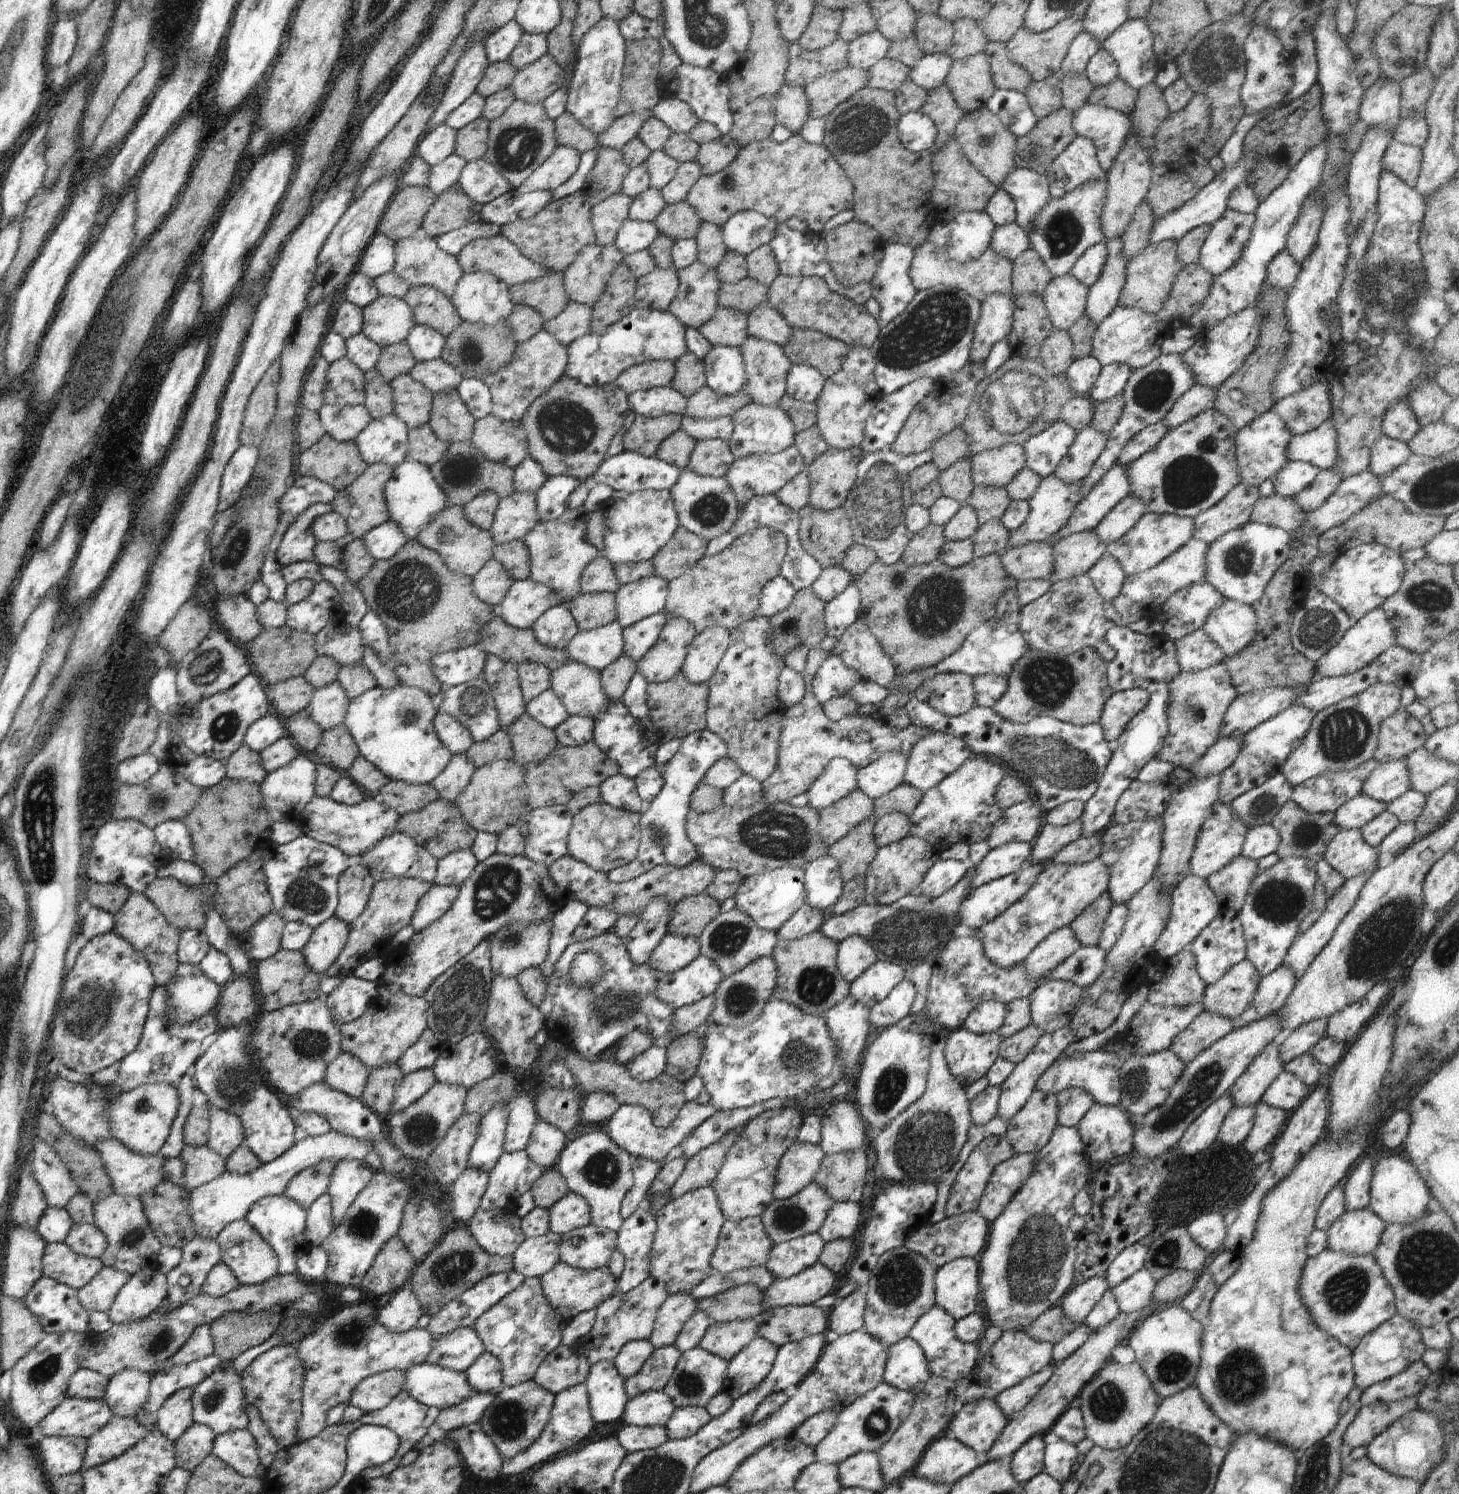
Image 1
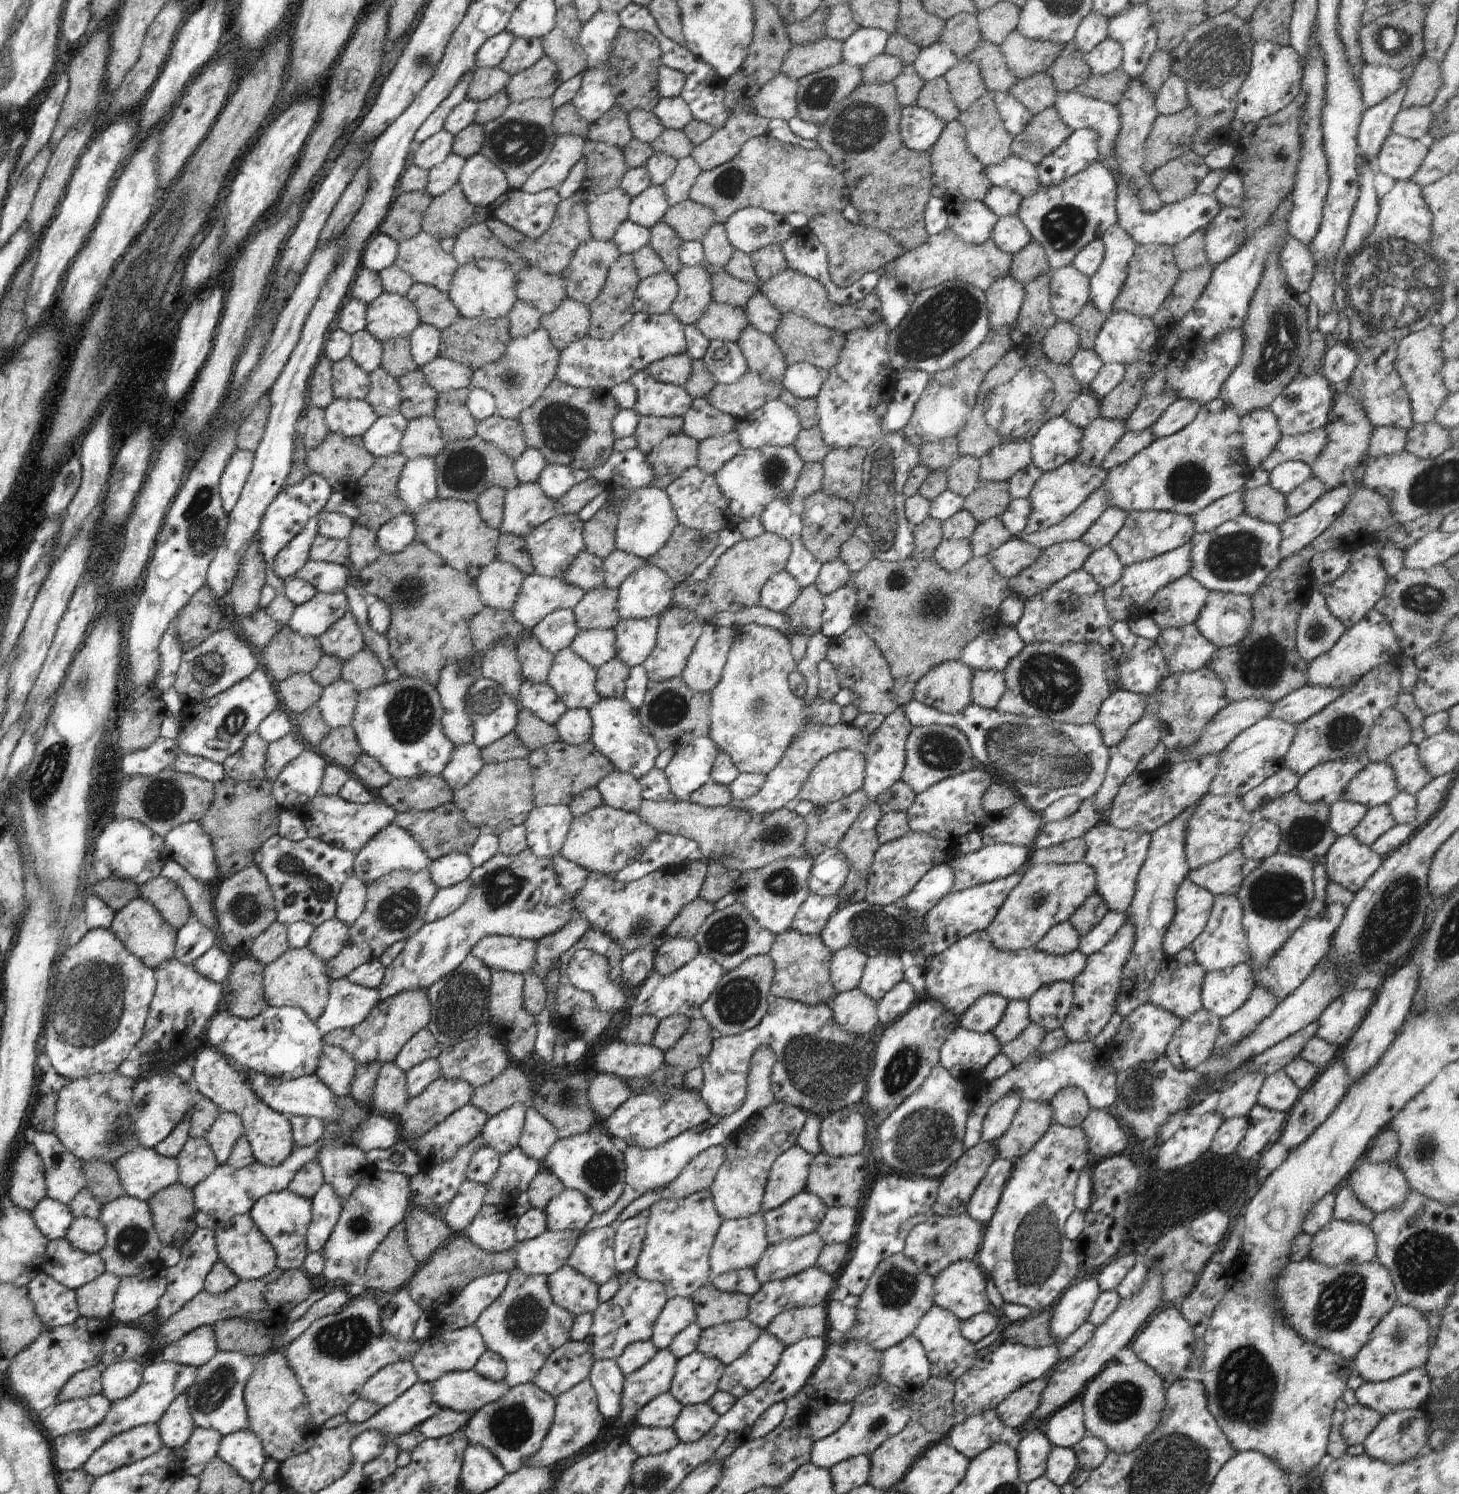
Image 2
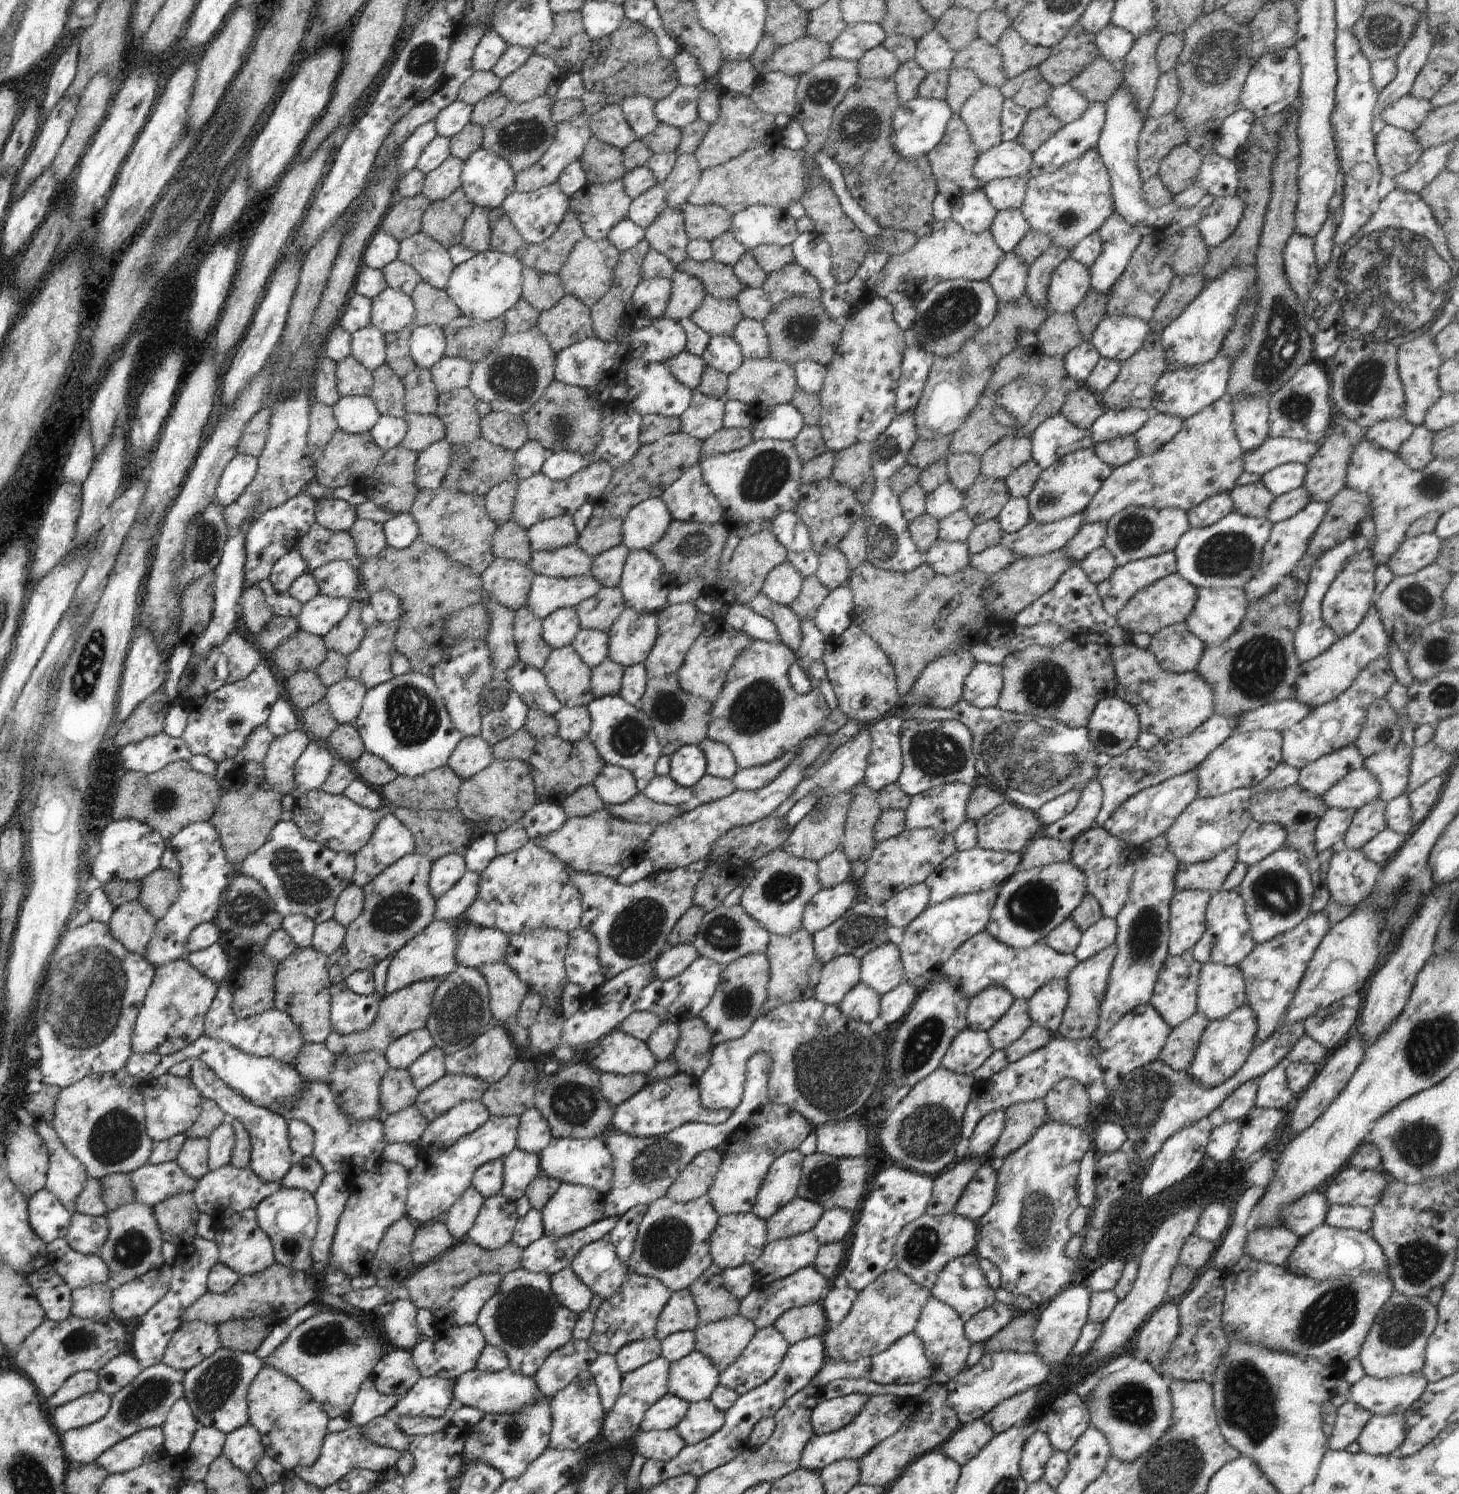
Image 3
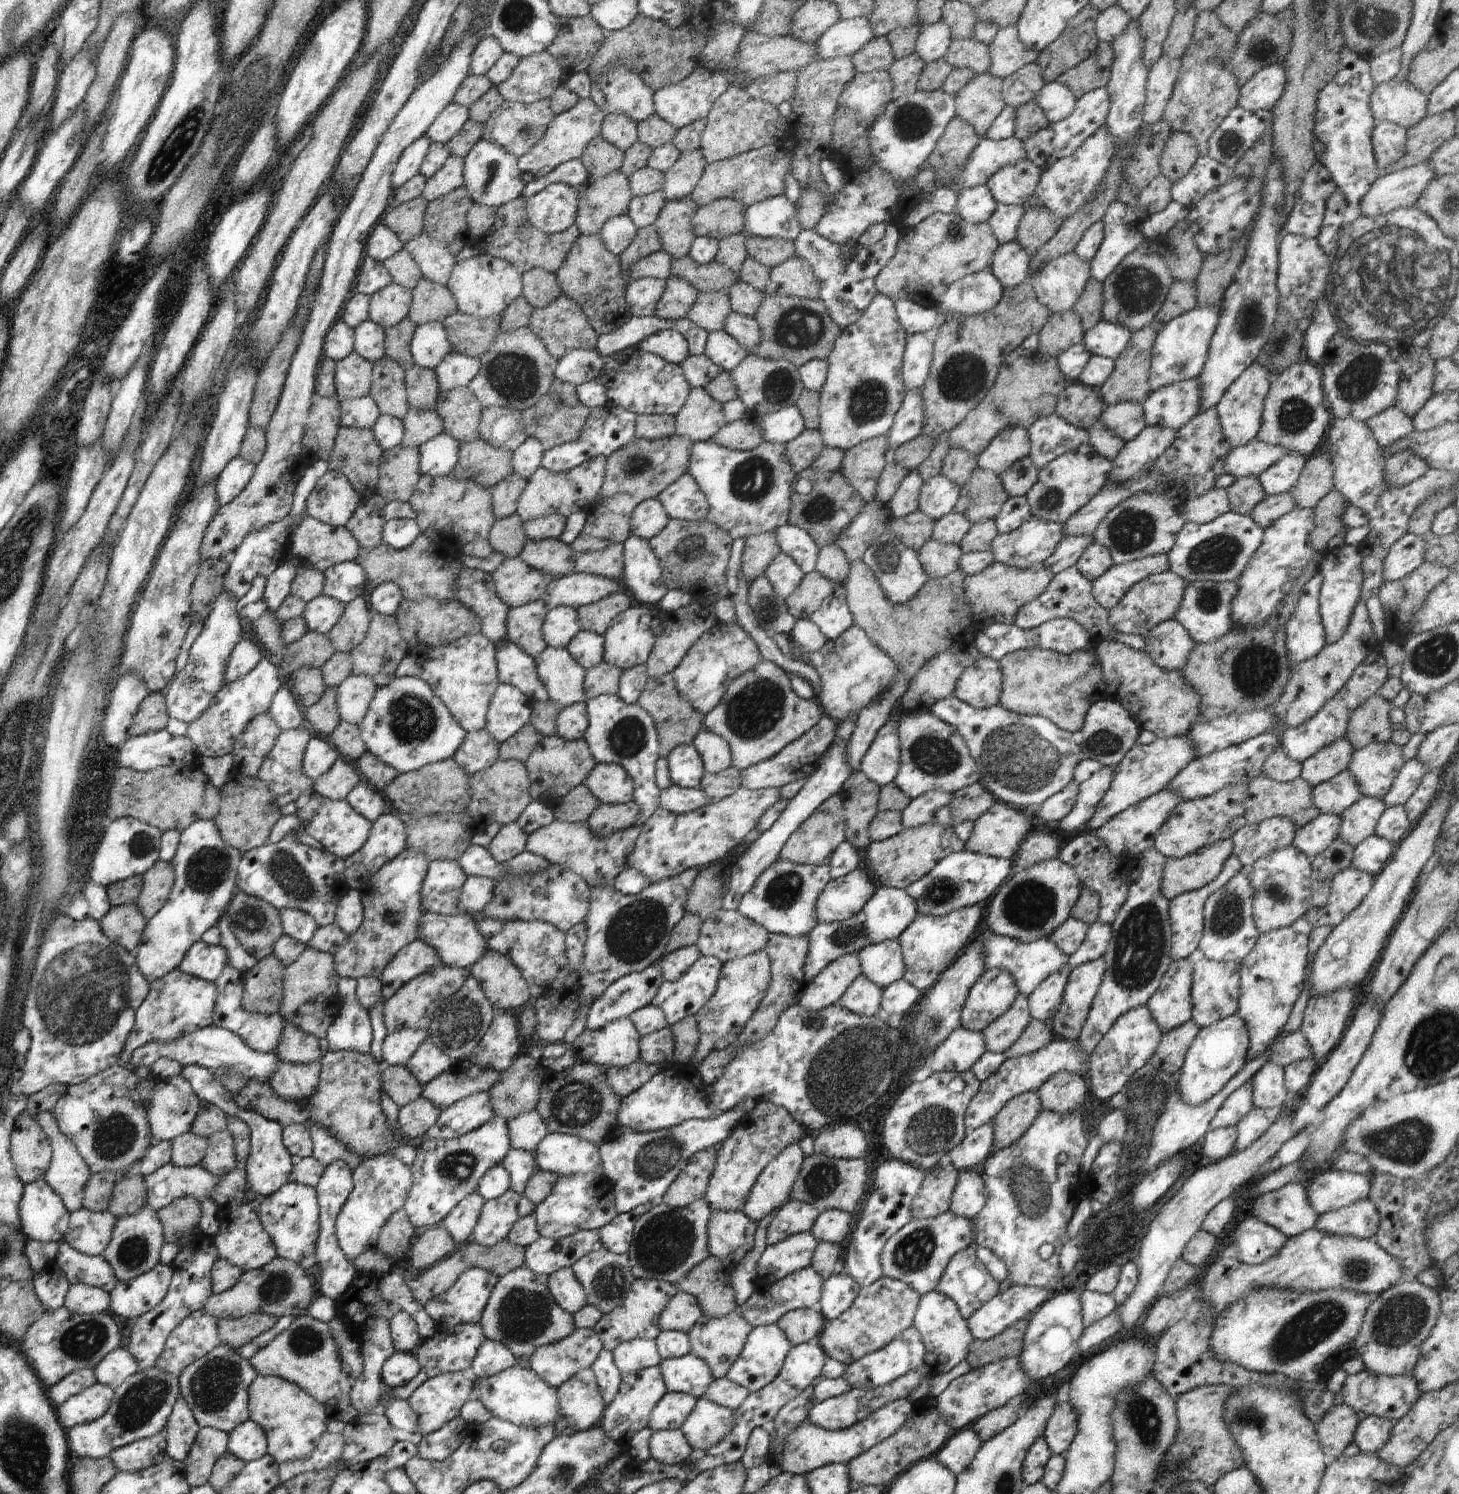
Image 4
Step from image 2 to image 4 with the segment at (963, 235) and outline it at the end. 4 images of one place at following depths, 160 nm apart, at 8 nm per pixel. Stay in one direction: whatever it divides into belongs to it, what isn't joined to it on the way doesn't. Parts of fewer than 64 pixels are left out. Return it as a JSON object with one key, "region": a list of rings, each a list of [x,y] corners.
{"region":[[[986,185],[963,188],[957,193],[956,212],[967,223],[987,223],[997,203]]]}

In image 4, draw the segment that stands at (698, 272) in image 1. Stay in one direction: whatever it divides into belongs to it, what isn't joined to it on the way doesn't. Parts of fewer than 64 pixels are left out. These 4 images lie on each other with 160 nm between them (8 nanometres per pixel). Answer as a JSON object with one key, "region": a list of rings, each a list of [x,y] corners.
{"region":[[[668,277],[660,300],[656,303],[654,316],[661,319],[678,320],[687,318],[690,307],[697,299],[697,291],[688,281]]]}

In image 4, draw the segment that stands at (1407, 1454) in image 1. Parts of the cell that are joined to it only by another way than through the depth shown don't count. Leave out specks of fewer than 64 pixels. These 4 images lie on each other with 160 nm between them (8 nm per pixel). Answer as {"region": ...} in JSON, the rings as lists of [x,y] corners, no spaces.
{"region":[[[1376,1415],[1361,1416],[1353,1442],[1363,1454],[1373,1455],[1390,1438],[1394,1422]]]}

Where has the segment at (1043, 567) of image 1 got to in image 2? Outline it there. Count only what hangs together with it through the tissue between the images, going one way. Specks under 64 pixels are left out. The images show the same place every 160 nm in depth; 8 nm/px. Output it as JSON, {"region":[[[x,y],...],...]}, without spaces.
{"region":[[[1012,537],[1002,546],[991,550],[985,557],[1004,578],[1009,579],[1023,568],[1028,568],[1041,552],[1030,543]]]}

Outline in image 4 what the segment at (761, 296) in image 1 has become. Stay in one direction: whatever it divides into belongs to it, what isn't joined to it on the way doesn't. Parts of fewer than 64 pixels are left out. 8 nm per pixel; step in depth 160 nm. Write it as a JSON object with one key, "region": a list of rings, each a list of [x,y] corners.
{"region":[[[690,255],[684,258],[671,257],[670,274],[688,281],[699,292],[724,291],[739,280],[737,273],[732,272],[725,264],[714,260],[699,265]]]}

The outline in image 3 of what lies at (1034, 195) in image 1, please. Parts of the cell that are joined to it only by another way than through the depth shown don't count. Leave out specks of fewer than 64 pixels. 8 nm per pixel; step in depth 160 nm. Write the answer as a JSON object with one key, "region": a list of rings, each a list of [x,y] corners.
{"region":[[[1002,141],[979,153],[973,166],[973,175],[982,183],[994,179],[1017,176],[1030,178],[1033,158],[1031,152],[1014,141]]]}

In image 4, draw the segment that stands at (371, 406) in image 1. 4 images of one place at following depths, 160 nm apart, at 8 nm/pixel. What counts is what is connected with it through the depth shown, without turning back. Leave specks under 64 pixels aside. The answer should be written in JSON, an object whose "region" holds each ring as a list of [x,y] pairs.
{"region":[[[390,357],[373,363],[370,396],[378,405],[380,415],[403,420],[409,409],[405,385],[405,370]]]}

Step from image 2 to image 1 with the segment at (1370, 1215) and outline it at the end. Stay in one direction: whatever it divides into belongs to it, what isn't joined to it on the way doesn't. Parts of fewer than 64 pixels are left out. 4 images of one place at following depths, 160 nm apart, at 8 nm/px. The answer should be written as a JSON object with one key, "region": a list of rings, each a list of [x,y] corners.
{"region":[[[1365,1158],[1348,1173],[1348,1180],[1343,1188],[1346,1211],[1360,1210],[1369,1206],[1374,1163],[1372,1158]]]}

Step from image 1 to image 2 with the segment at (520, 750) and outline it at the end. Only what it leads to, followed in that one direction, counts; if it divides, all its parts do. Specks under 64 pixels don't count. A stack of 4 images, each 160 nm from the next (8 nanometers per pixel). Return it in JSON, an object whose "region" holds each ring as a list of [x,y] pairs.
{"region":[[[524,708],[519,710],[514,732],[530,752],[560,740],[555,725],[544,722],[531,710]]]}

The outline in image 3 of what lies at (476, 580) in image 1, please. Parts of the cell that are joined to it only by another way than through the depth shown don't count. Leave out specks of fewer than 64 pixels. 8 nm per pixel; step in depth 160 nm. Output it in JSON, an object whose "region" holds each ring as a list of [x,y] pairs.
{"region":[[[498,559],[480,575],[484,595],[517,611],[527,604],[535,572],[515,560]]]}

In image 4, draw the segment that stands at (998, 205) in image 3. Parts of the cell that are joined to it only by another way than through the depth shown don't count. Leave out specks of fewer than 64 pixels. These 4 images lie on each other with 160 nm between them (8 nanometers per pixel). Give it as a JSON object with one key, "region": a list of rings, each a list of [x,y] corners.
{"region":[[[1030,159],[999,168],[985,184],[998,203],[1027,207],[1043,170]]]}

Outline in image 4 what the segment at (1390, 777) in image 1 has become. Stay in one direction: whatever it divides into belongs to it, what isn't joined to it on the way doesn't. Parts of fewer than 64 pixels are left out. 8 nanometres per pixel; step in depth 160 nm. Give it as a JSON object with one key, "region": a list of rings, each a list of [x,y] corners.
{"region":[[[1347,770],[1311,789],[1314,806],[1327,815],[1340,816],[1343,810],[1363,796]]]}

